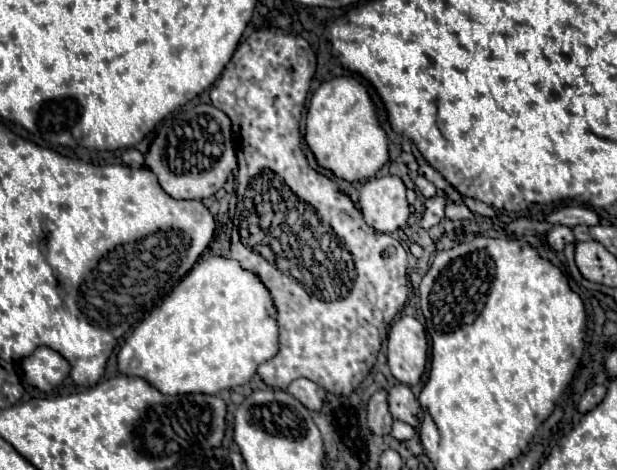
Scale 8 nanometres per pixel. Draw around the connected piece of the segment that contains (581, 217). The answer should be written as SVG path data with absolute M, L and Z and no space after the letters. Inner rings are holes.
M571 206L561 208L561 210L557 210L557 212L553 212L553 214L547 216L547 222L551 222L551 224L563 224L563 226L569 226L569 228L579 226L579 224L595 226L595 224L599 224L599 220L601 218L599 218L599 214L595 210L589 210L589 208L571 208Z

